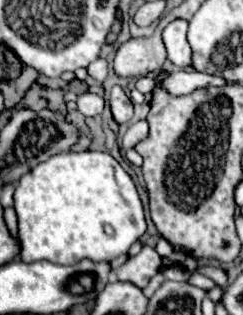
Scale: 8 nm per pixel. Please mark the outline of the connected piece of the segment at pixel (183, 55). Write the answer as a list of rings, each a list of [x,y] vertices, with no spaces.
[[[173,20],[163,30],[163,42],[167,48],[167,58],[179,66],[187,68],[191,66],[191,46],[187,42],[187,22],[185,20]]]

